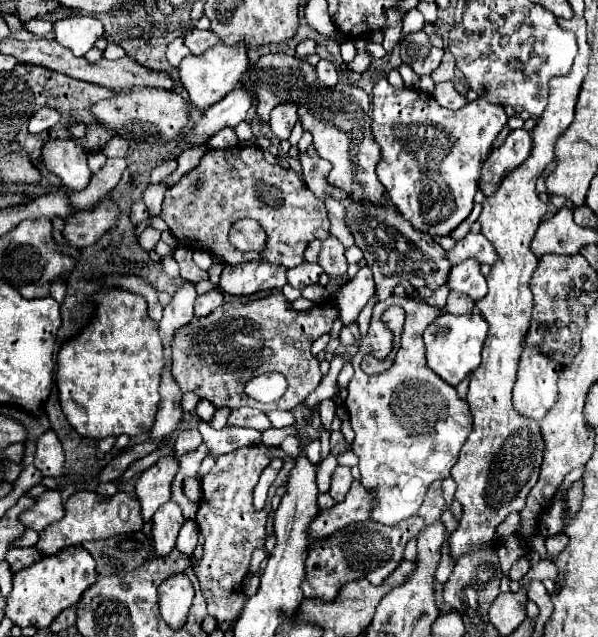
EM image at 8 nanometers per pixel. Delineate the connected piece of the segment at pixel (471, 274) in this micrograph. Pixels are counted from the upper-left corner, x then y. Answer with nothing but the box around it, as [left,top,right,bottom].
[447,260,487,300]

